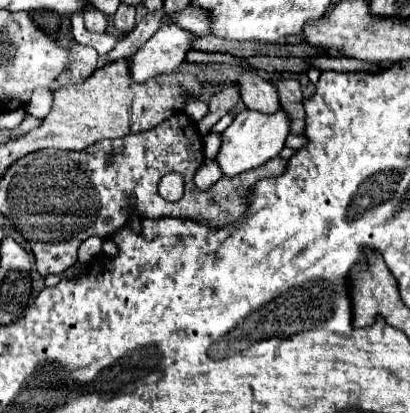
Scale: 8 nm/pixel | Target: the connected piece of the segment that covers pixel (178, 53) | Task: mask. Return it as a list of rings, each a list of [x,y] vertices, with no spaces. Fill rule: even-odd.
[[[179,25],[161,27],[133,57],[129,57],[131,79],[135,83],[145,83],[151,77],[177,71],[193,37],[195,33],[189,33]]]

